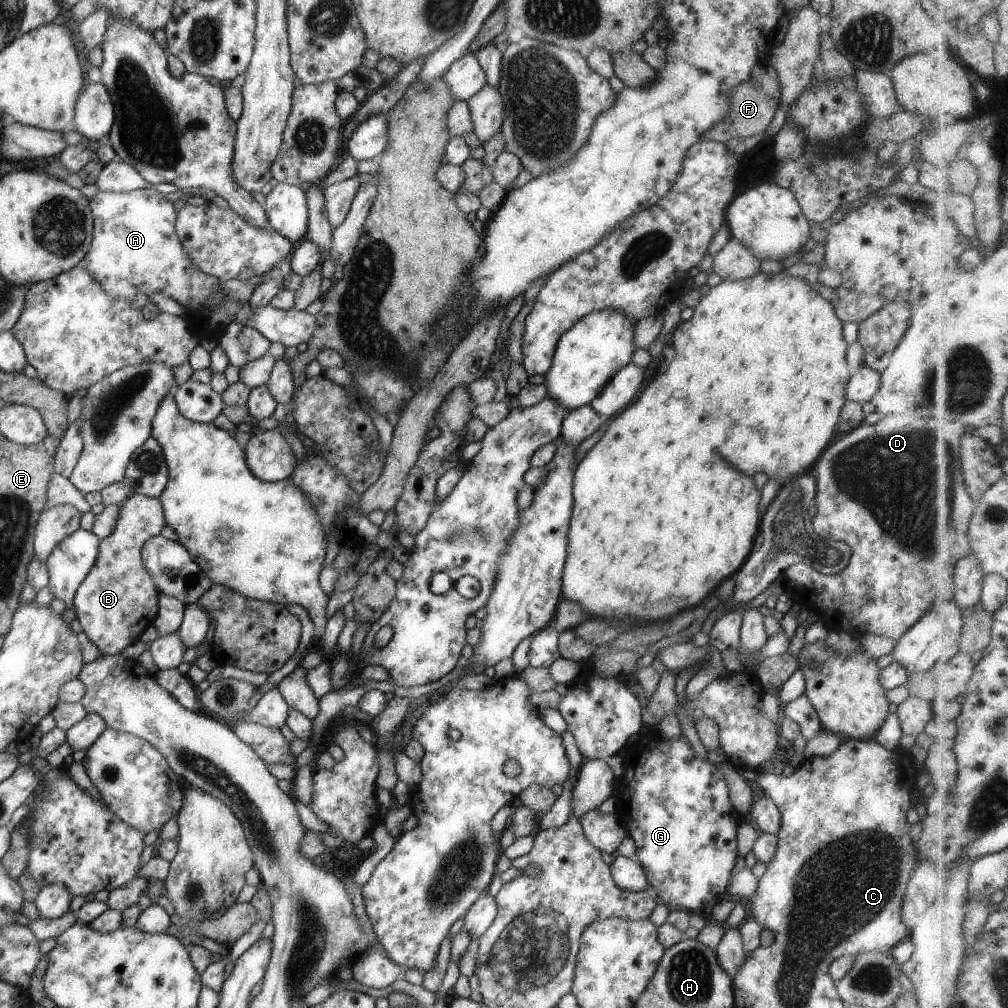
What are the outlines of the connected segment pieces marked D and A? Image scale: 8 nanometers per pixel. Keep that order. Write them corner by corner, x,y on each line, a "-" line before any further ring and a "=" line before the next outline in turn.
886,415
877,420
873,426
864,422
857,427
849,430
847,433
839,435
828,446
822,450
821,455
815,462
813,474
816,481
816,494
814,497
817,512
811,520
811,527
814,534
819,536
825,543
837,544
844,543
850,551
848,564
833,575
823,575
816,572
811,566
803,563
796,563
781,573
783,580
783,591
791,598
791,601
809,612
813,612
818,620
827,630
845,631
854,637
862,635
875,635
889,638
891,641
897,641
903,634
915,625
933,606
934,603
951,603
954,600
956,587
954,586
954,575
957,566
963,558
972,554
970,546
970,525
976,512
977,503
975,503
968,494
966,481
963,475
962,449
963,434
966,429
957,422
948,419
921,418
912,419
901,415
=
152,186
129,193
98,191
88,202
92,238
82,262
108,296
133,300
138,293
161,291
185,309
212,307
221,298
219,279
200,272
183,253
173,227
176,211

